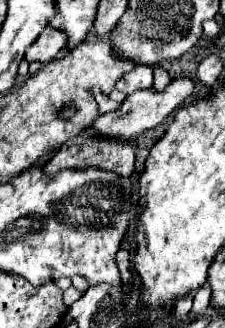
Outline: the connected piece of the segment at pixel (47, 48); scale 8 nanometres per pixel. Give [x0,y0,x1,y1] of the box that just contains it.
[25,27,67,63]

